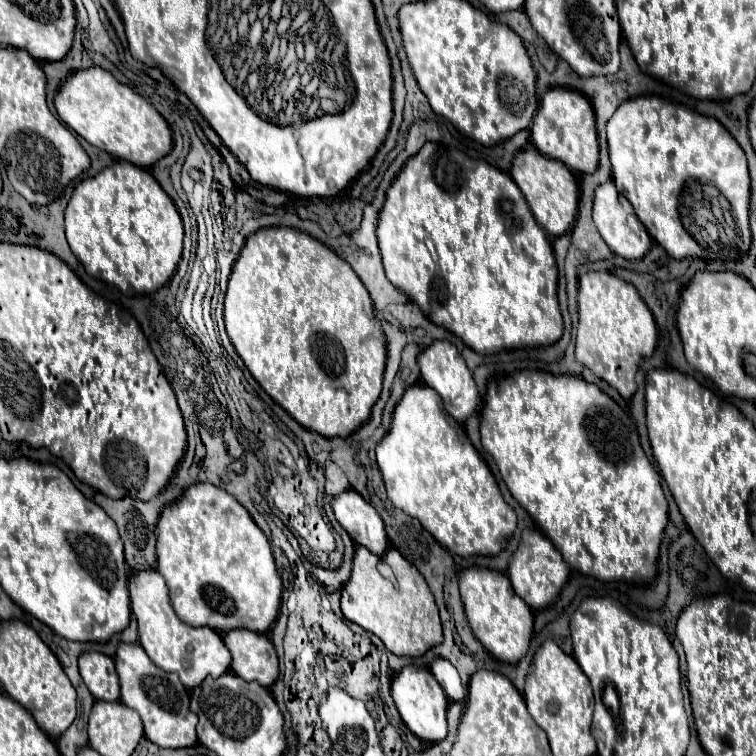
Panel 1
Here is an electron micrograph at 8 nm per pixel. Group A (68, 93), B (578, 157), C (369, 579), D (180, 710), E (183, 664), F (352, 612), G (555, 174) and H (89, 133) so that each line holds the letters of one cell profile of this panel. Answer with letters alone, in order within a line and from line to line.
A H
B
C F
D
E
G

